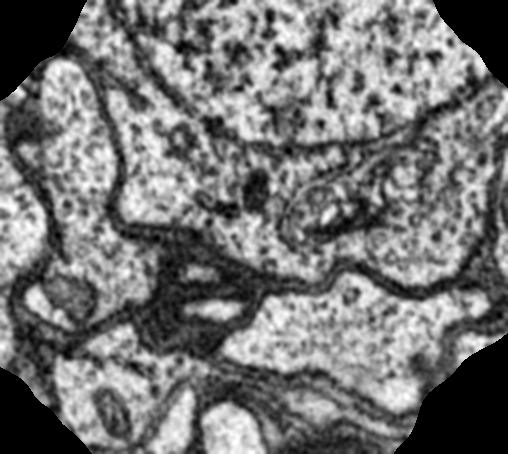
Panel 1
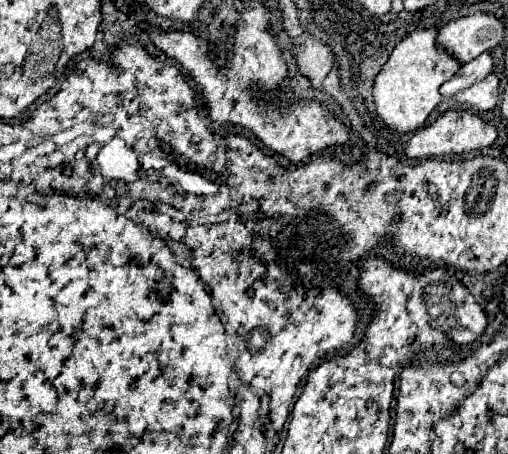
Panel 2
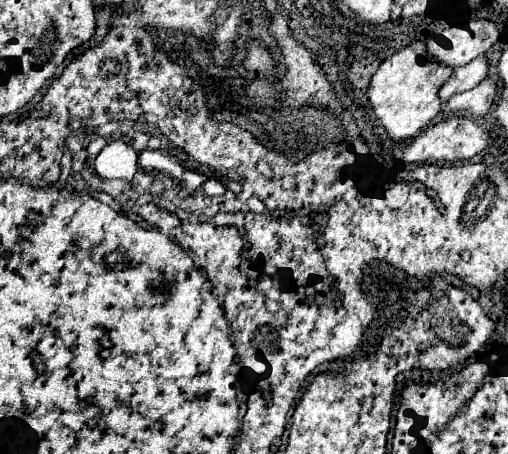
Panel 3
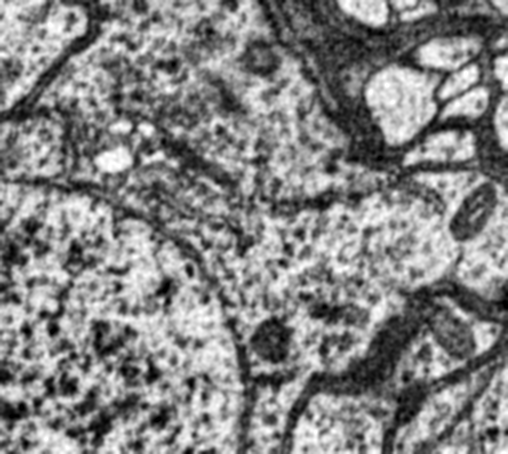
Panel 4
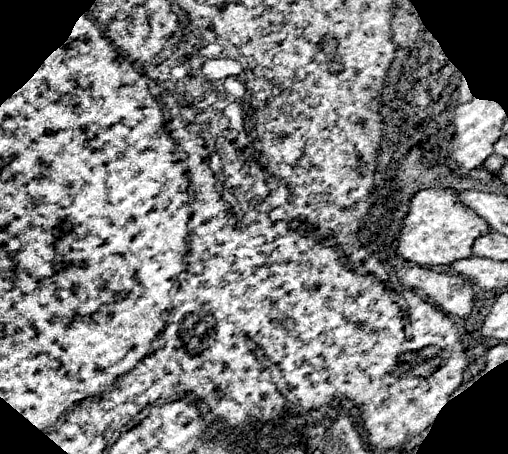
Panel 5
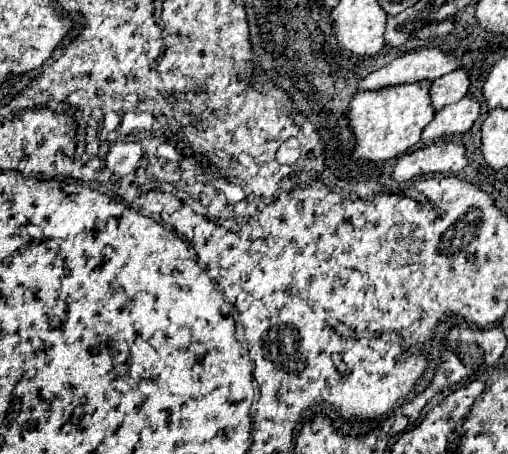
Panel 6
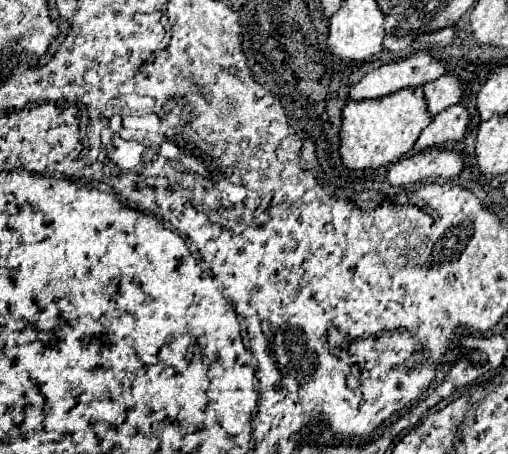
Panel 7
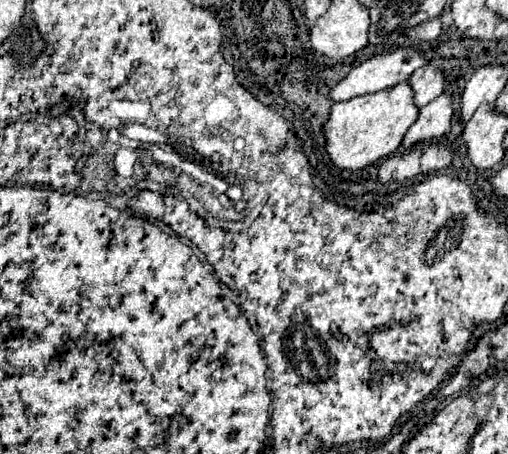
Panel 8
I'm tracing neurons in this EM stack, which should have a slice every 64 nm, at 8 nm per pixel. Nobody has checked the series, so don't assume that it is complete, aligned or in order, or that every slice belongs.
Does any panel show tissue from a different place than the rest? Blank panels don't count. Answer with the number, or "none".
none

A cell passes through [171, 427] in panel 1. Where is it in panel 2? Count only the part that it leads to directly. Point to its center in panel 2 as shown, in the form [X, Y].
[458, 133]

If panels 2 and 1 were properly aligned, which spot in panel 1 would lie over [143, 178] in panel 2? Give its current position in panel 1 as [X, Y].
[370, 190]

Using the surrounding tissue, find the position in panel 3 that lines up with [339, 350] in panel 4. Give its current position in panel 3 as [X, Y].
[339, 350]

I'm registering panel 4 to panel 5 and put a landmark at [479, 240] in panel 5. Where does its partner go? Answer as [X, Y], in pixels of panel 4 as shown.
[435, 92]

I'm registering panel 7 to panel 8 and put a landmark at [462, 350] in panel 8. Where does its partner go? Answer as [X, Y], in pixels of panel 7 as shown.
[453, 364]

